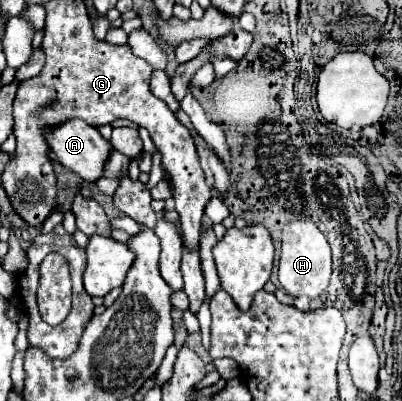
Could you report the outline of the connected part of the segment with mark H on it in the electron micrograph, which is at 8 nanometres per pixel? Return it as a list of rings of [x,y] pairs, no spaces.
[[[292,221],[282,231],[282,255],[278,265],[278,279],[282,289],[292,297],[310,297],[318,299],[324,289],[328,287],[332,273],[332,259],[330,259],[330,245],[320,229],[310,221]]]

